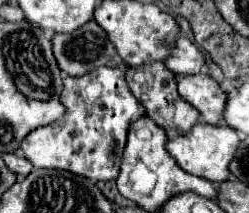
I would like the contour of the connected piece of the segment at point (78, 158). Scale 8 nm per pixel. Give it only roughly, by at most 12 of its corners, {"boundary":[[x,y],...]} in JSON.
{"boundary":[[119,68],[67,76],[67,114],[21,150],[35,168],[115,180],[147,112]]}

